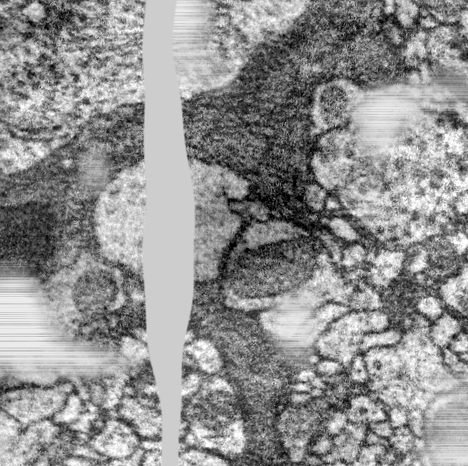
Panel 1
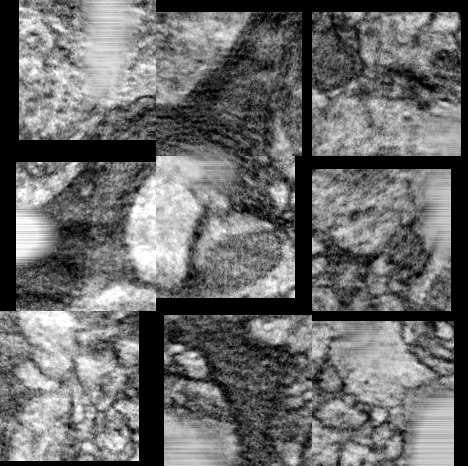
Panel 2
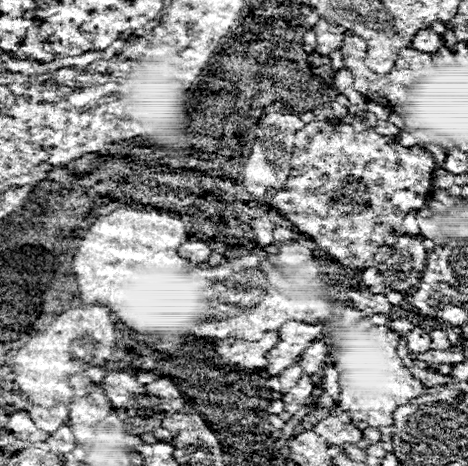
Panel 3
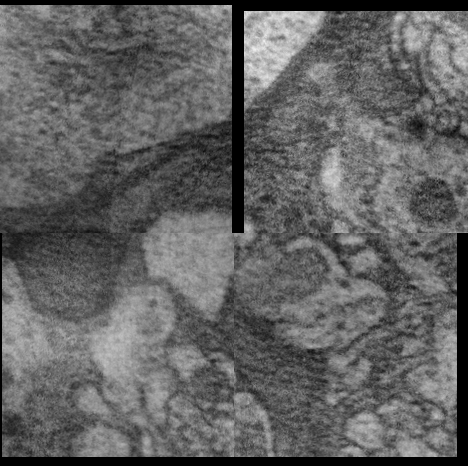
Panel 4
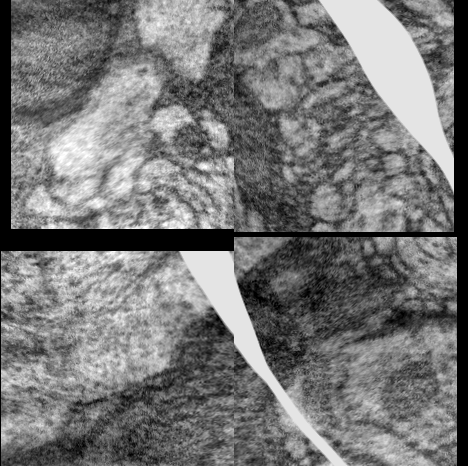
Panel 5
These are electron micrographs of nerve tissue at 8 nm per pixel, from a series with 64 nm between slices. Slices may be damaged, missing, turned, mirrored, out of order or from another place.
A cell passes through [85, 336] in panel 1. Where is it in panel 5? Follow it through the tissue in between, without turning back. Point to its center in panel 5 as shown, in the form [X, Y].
[135, 158]

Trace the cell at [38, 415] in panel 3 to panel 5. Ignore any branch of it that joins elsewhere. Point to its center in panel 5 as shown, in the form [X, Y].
[76, 194]

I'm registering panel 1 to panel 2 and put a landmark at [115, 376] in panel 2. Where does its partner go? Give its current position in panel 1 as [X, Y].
[118, 377]

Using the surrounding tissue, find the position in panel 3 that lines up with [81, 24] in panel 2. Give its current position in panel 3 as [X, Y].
[23, 88]

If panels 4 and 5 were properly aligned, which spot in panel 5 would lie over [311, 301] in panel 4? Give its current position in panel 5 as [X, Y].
[267, 49]

